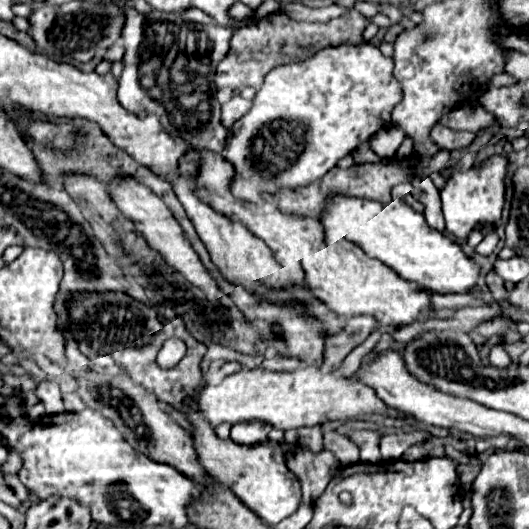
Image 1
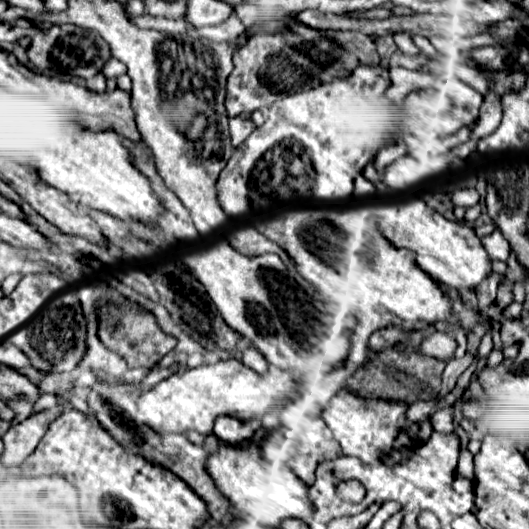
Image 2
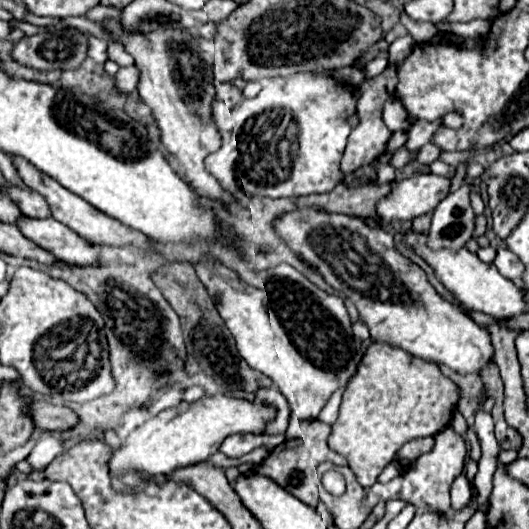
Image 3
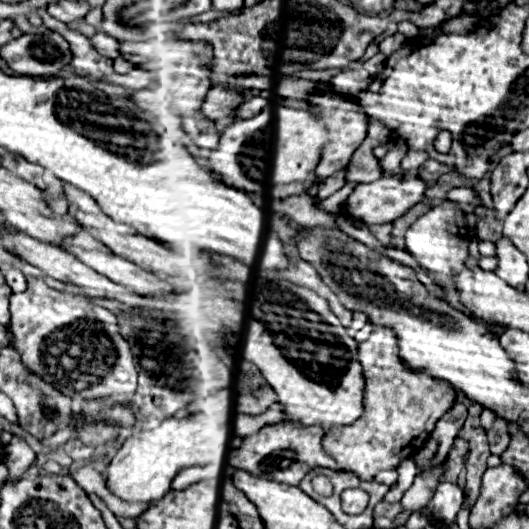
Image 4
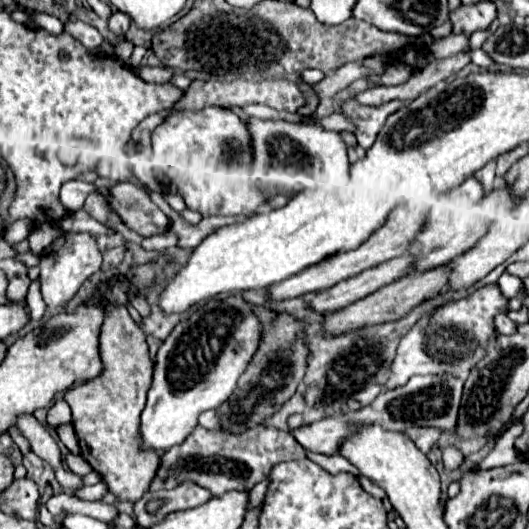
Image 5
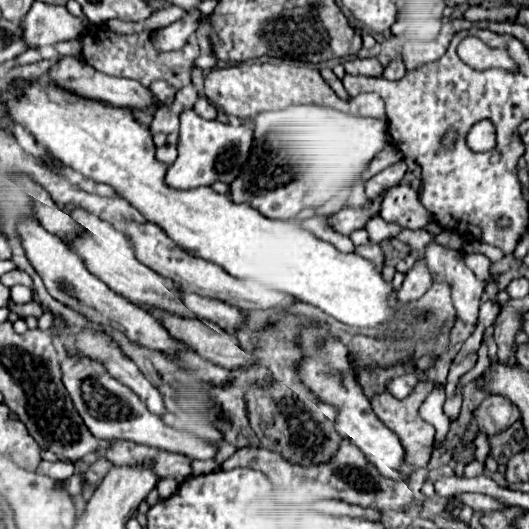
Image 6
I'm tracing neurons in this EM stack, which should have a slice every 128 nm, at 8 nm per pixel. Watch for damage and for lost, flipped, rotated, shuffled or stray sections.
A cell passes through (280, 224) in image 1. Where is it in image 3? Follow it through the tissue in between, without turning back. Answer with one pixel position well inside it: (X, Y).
(397, 304)

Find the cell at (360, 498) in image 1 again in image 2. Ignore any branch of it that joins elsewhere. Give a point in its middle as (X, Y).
(423, 479)

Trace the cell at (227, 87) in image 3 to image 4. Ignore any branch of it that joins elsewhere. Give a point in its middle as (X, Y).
(221, 103)

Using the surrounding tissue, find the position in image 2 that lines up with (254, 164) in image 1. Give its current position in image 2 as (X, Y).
(270, 190)

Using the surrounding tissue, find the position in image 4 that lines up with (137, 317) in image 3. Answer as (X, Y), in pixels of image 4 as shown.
(149, 316)

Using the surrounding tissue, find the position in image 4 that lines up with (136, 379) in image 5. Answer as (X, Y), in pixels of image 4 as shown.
(374, 372)

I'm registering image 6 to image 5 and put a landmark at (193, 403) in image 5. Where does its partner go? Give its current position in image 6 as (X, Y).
(320, 397)

